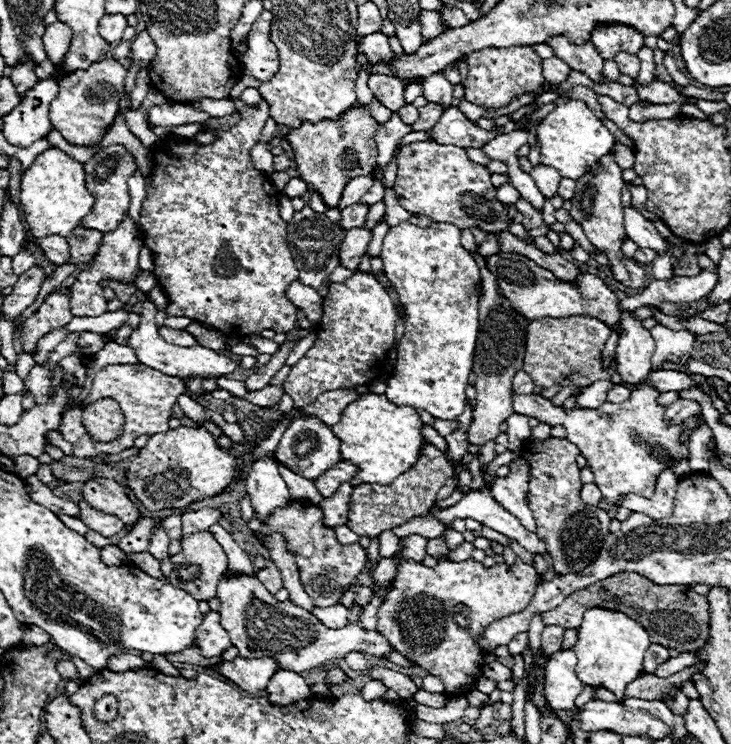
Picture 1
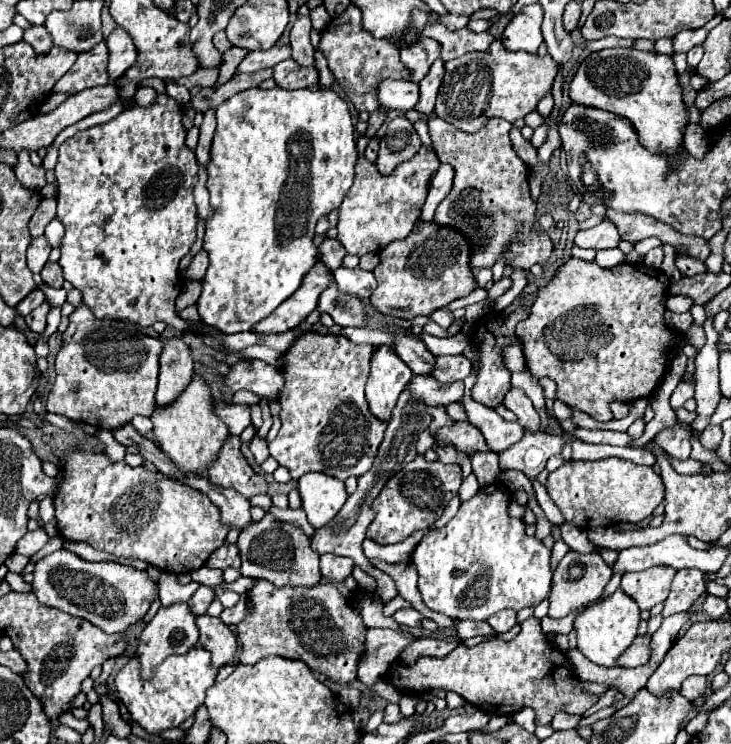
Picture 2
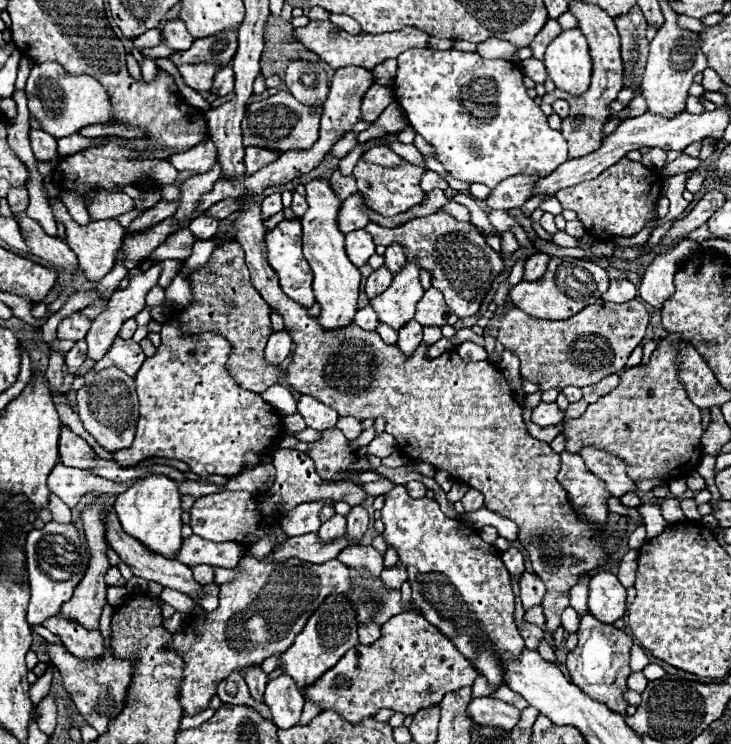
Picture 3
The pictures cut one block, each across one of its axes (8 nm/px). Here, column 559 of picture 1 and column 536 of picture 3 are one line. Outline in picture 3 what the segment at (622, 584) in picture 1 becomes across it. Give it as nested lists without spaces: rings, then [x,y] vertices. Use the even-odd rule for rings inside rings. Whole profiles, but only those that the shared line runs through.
[[[542,606],[530,608],[530,610],[524,614],[524,620],[530,622],[530,624],[536,624],[536,626],[540,626],[540,628],[544,628],[544,612],[542,612]]]

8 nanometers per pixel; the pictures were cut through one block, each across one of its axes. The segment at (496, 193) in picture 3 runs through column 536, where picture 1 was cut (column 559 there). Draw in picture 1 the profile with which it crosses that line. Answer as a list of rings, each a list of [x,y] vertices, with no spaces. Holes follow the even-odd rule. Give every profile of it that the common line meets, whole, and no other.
[[[534,166],[530,170],[530,176],[534,178],[538,190],[546,196],[546,198],[552,198],[556,192],[558,192],[558,182],[560,182],[560,174],[552,168],[552,166]]]

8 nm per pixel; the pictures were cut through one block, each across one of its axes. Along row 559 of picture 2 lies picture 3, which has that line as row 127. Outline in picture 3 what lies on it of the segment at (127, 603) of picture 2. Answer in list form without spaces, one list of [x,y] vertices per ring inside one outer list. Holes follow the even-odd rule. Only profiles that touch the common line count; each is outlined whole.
[[[58,62],[36,64],[26,82],[28,108],[40,120],[42,130],[54,138],[78,134],[88,124],[112,124],[110,122],[110,100],[102,84],[92,76],[74,76],[66,72]]]

